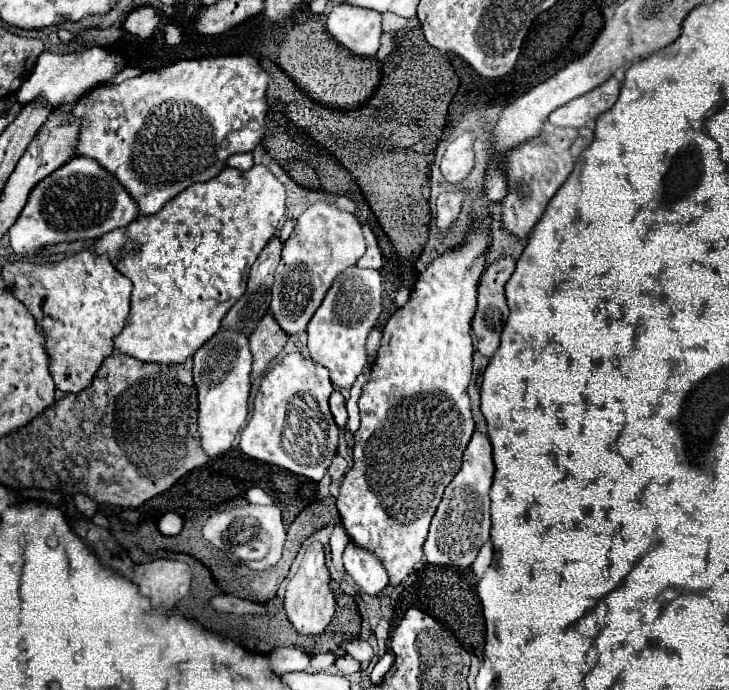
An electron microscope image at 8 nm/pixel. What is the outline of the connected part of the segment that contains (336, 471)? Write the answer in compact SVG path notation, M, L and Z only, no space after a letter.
M336 455L336 457L332 459L330 467L328 467L328 473L330 473L332 481L336 481L336 479L342 479L342 477L344 477L344 473L346 473L346 467L348 467L346 459L344 459L342 455Z

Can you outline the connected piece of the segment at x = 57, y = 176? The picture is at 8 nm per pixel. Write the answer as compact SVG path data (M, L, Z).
M74 157L62 169L56 169L44 177L32 191L30 197L10 227L10 243L18 255L38 255L48 245L66 241L98 239L116 227L128 225L136 219L136 203L114 175L96 165L94 159Z

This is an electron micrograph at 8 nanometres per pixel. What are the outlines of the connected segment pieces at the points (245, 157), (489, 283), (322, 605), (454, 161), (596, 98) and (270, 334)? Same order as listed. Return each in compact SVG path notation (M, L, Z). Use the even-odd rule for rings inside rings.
M238 153L238 155L232 155L232 157L228 159L228 165L236 167L236 169L242 169L242 171L248 171L248 169L254 165L252 153Z
M498 259L482 275L478 283L478 309L472 321L476 351L484 357L492 357L500 347L500 333L508 319L508 305L504 297L504 285L514 273L514 259Z
M316 541L316 543L312 543L306 549L304 559L300 563L300 569L290 579L290 583L286 587L286 595L284 595L286 617L288 617L288 621L292 623L292 627L300 635L324 633L324 629L332 621L332 615L334 615L334 593L332 593L328 583L330 583L330 571L328 571L326 561L324 561L324 547Z
M464 131L458 139L454 139L440 161L440 169L442 175L450 181L450 183L460 183L474 167L474 145L476 141L476 133L474 131Z
M610 77L608 81L604 81L604 85L588 91L586 95L580 95L568 103L564 103L562 107L558 107L556 111L550 113L548 121L552 121L558 127L586 127L590 123L596 121L596 117L604 111L608 111L620 93L622 83L616 77Z
M266 313L262 317L262 321L258 323L258 327L254 329L254 333L250 335L250 353L254 357L252 361L252 373L250 373L250 381L254 383L258 377L262 377L262 373L268 369L270 361L274 361L282 347L286 345L286 335L284 331L278 327L276 319Z

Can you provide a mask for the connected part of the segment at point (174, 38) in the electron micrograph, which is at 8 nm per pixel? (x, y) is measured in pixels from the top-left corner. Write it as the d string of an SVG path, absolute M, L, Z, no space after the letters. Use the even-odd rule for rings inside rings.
M168 23L164 29L162 29L162 39L168 43L168 45L178 45L182 41L182 33L176 25Z

